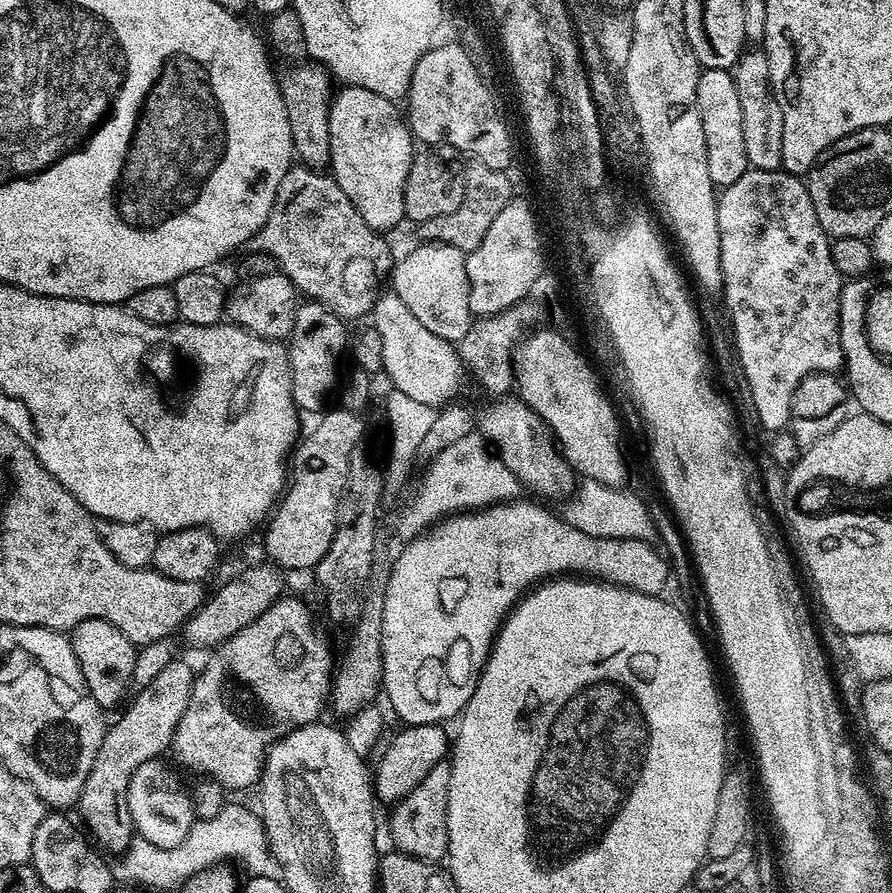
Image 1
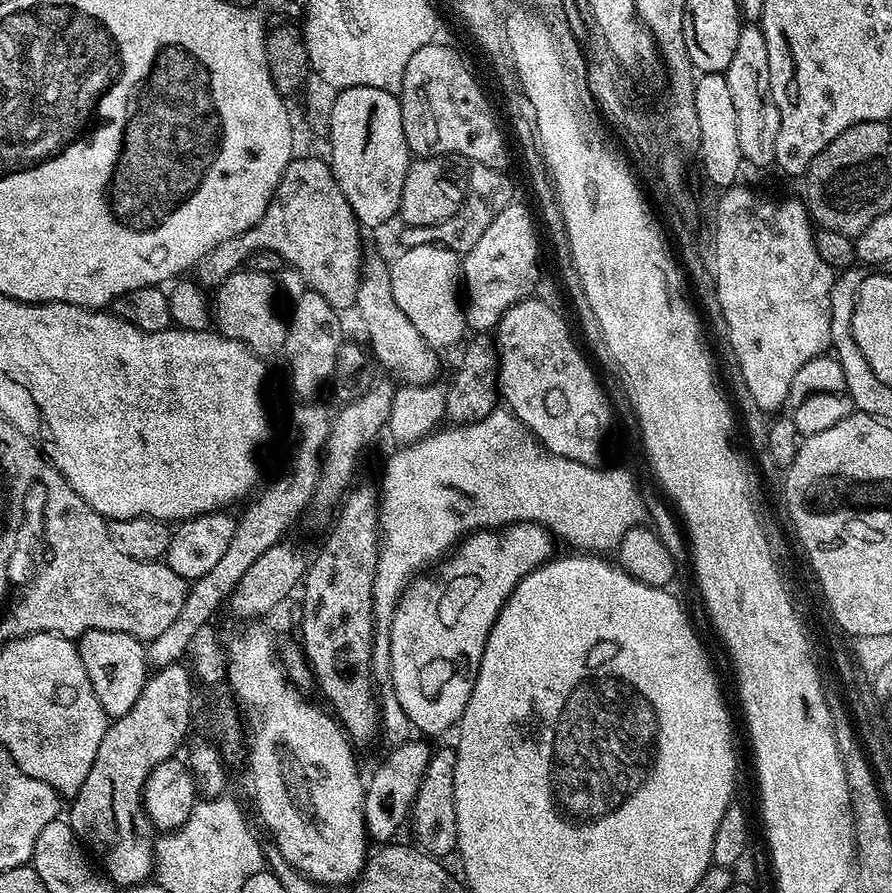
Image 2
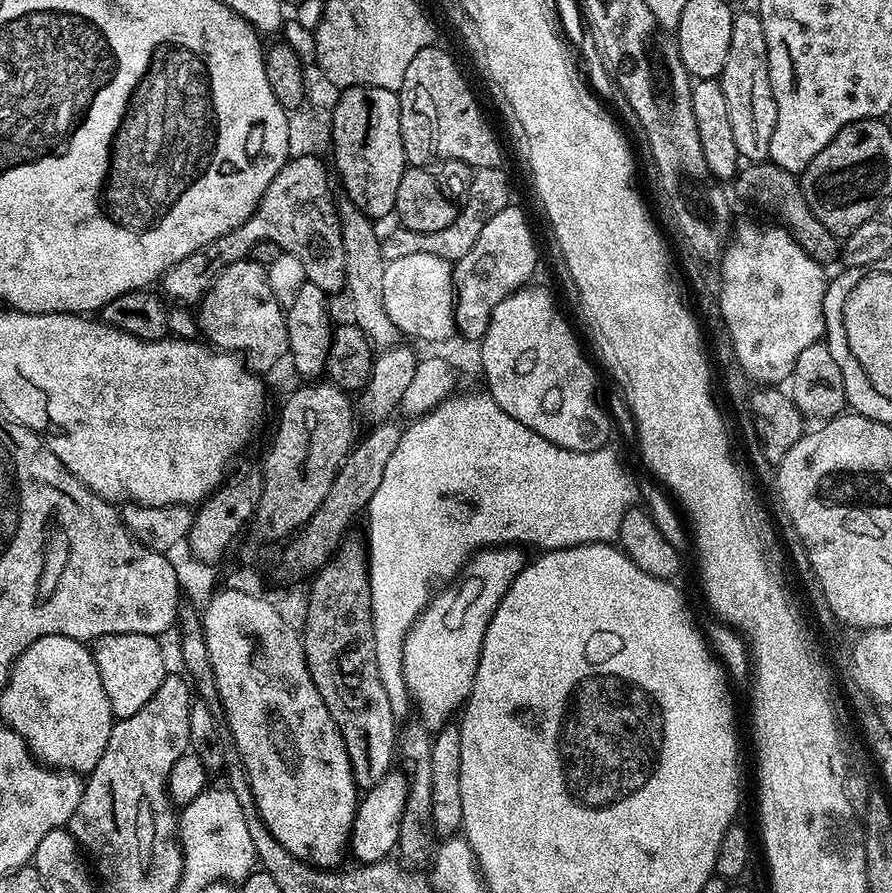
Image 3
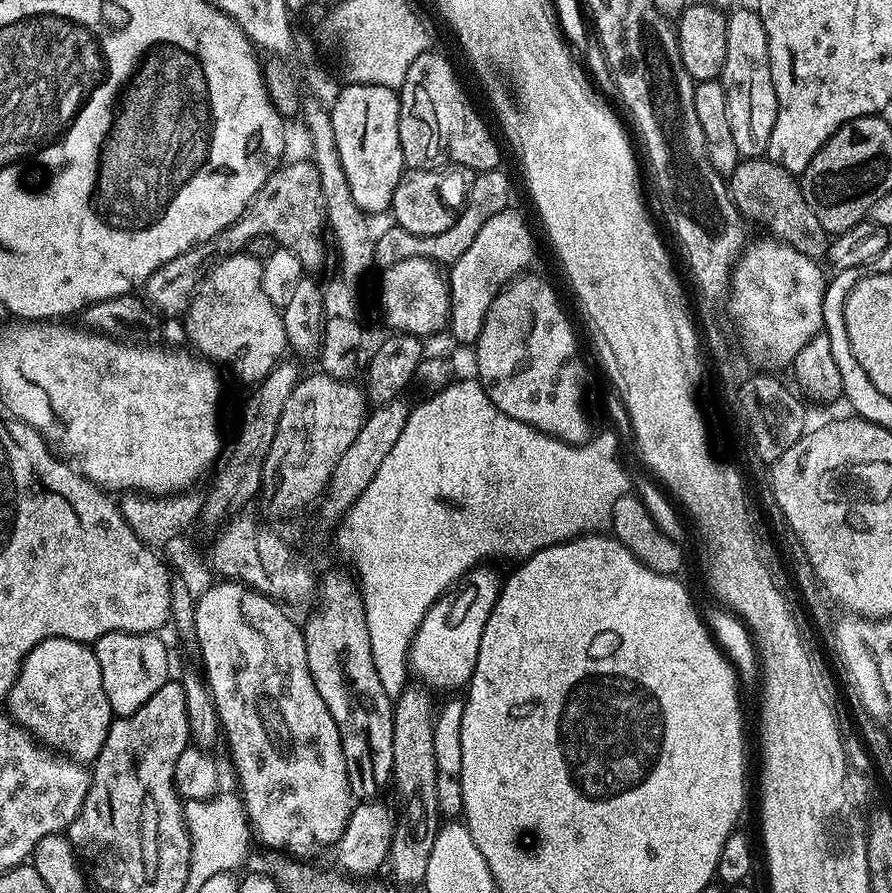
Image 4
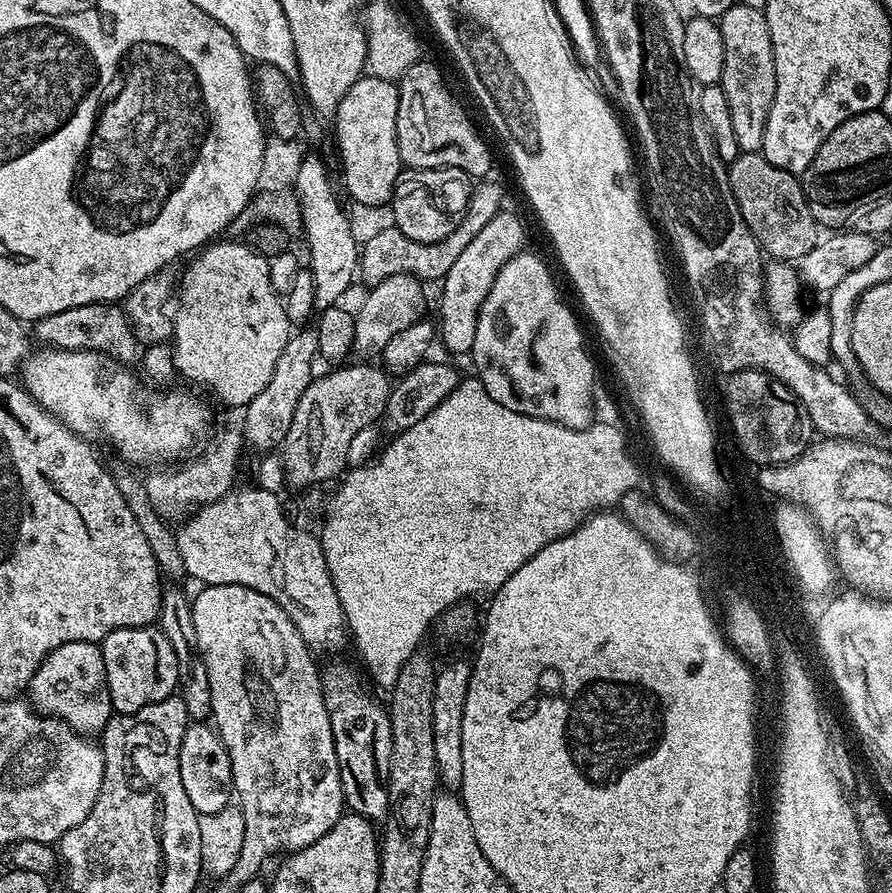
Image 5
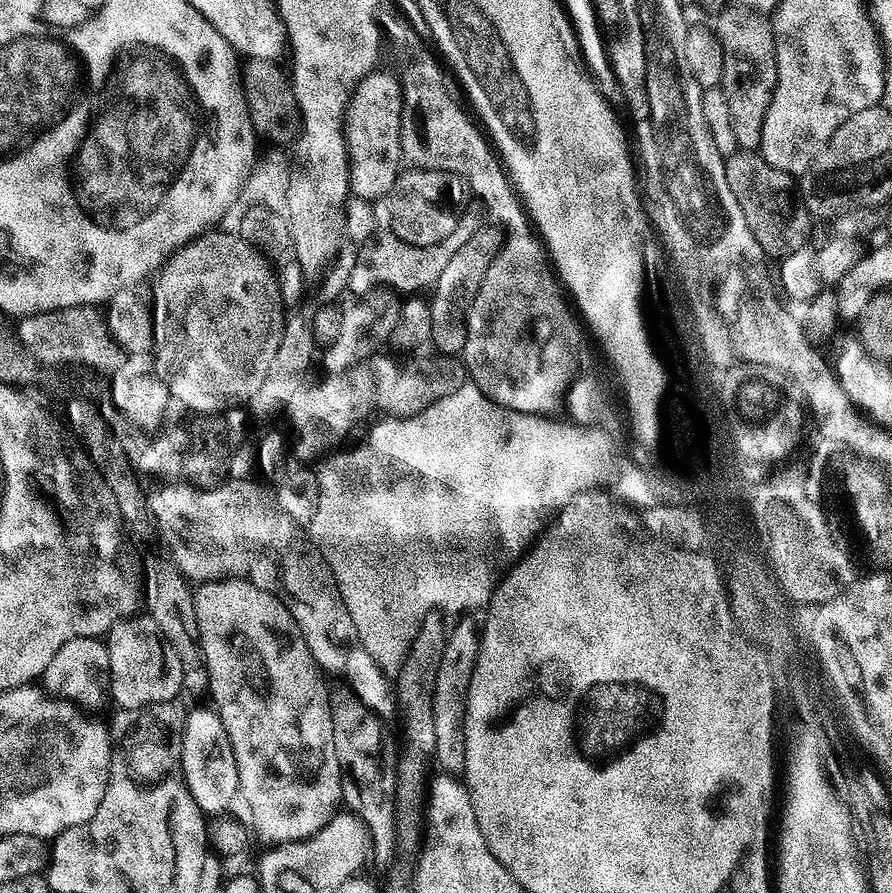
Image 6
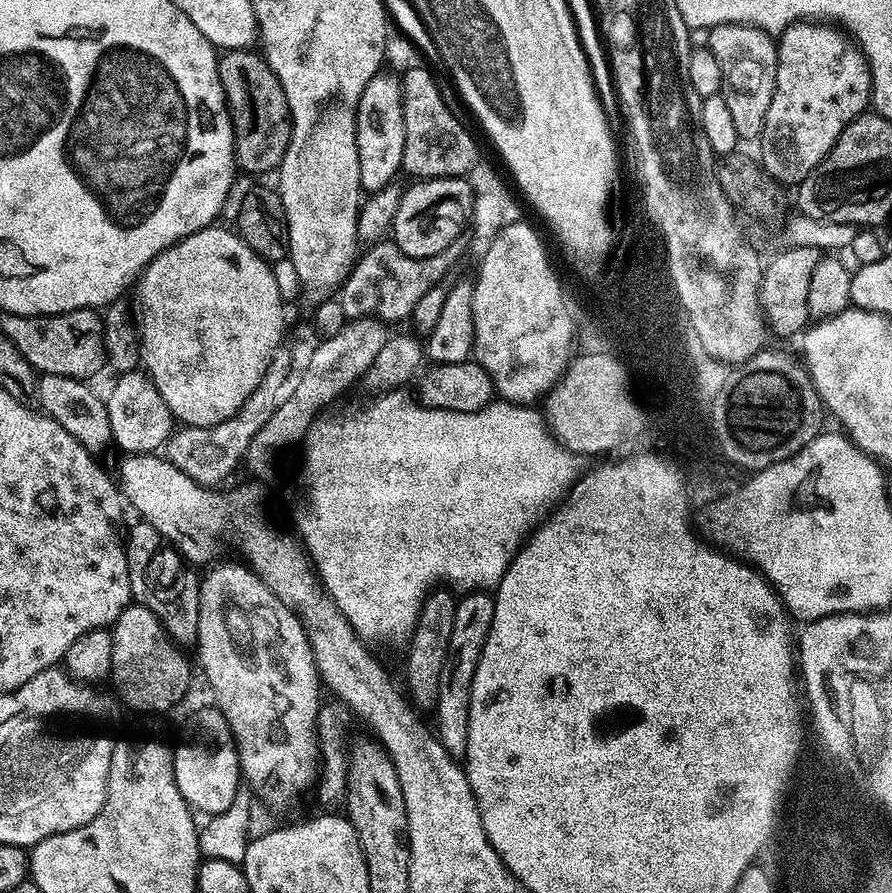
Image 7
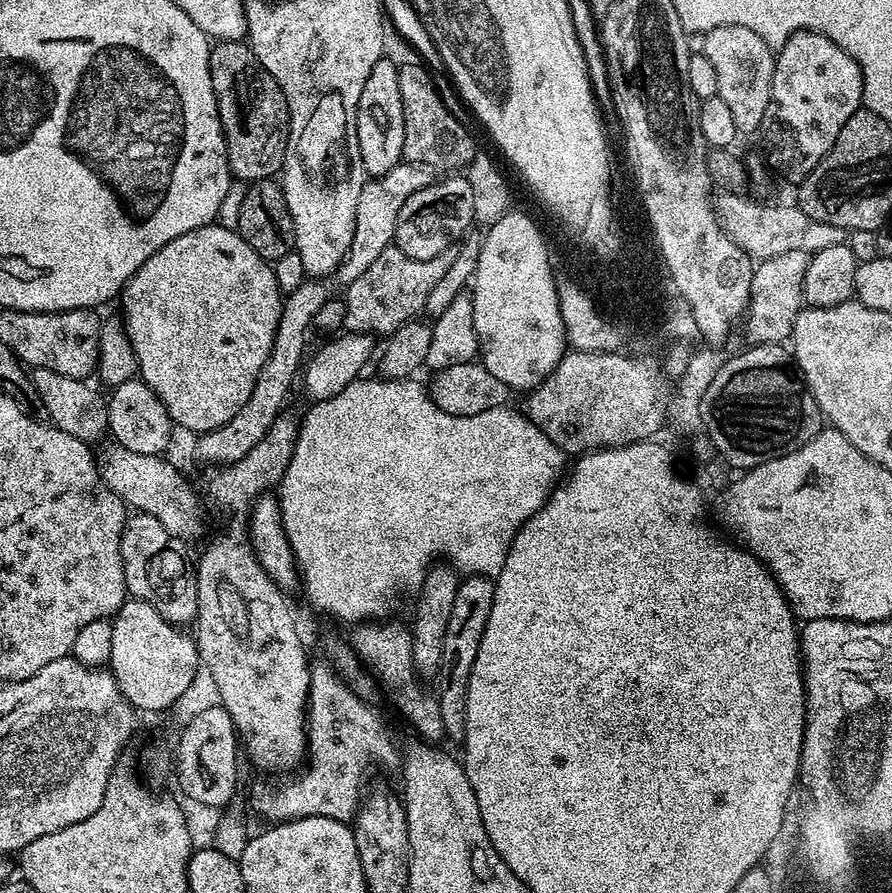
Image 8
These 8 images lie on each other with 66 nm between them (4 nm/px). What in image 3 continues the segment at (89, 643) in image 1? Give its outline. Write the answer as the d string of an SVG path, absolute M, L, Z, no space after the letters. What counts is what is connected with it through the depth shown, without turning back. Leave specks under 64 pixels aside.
M110 634L95 641L98 678L102 678L102 690L106 690L106 698L116 720L125 720L130 718L130 714L138 714L138 710L142 710L142 706L154 698L154 690L162 686L166 669L160 643L157 637L146 634Z

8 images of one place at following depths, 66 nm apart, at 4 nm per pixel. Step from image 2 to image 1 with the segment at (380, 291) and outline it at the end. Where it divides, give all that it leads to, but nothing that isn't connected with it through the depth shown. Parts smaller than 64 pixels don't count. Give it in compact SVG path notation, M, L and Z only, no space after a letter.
M385 291L376 299L370 313L370 324L382 338L379 363L384 364L384 372L392 379L393 389L415 401L435 406L443 406L459 397L456 395L466 381L466 369L460 361L457 345L426 330L395 292Z

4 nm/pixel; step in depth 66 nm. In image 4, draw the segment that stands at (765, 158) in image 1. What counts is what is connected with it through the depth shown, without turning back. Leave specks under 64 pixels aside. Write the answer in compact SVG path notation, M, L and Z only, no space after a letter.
M755 7L752 8L736 8L733 12L727 13L728 21L726 22L726 62L722 66L718 77L724 86L726 94L726 114L730 117L730 131L734 142L738 145L738 154L741 158L760 158L767 153L770 146L770 130L774 130L774 122L778 118L778 98L774 94L774 78L770 74L770 50L768 49L768 39L766 38L766 26L762 26L762 18L759 11Z

